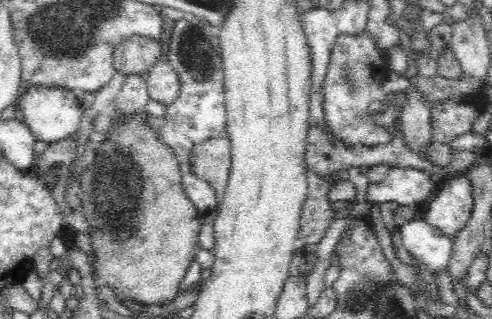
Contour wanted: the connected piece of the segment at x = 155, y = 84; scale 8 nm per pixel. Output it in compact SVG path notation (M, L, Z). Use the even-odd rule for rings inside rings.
M163 59L156 62L151 70L147 71L146 87L148 97L165 106L172 105L180 94L180 77L172 69L170 62Z

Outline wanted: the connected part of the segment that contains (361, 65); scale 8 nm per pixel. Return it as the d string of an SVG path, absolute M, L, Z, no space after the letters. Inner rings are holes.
M368 30L354 36L341 34L331 50L322 88L324 115L332 135L346 145L380 147L393 140L392 134L388 133L378 116L368 110L372 102L381 101L385 104L387 94L382 90L382 86L390 72L386 66L386 57L384 49Z

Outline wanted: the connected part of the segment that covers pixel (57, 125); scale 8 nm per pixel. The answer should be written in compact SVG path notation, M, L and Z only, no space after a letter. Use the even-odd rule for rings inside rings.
M34 86L23 89L16 103L19 118L26 124L37 141L54 143L76 135L79 131L84 108L78 93L66 88L45 88Z

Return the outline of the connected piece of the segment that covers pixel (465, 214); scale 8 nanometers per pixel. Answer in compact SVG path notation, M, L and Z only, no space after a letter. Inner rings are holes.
M462 173L444 182L426 212L425 222L454 238L470 220L473 206L472 183Z

